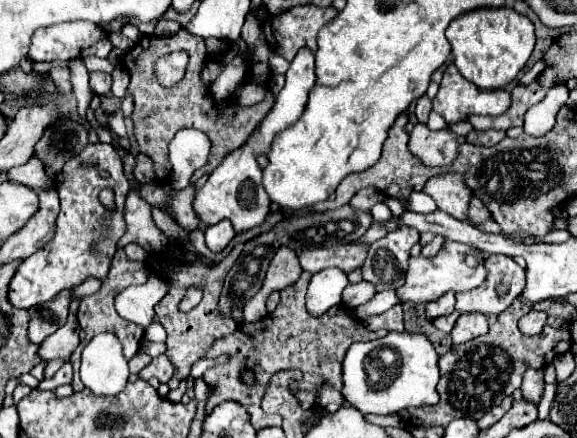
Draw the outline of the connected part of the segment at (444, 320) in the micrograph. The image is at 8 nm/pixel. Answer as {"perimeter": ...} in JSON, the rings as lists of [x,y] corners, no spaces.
{"perimeter":[[[454,311],[454,313],[450,313],[450,315],[444,315],[444,317],[436,317],[432,323],[436,325],[436,327],[440,327],[442,331],[446,331],[446,333],[450,333],[452,331],[452,327],[454,327],[454,323],[456,323],[456,319],[458,319],[458,311]]]}

